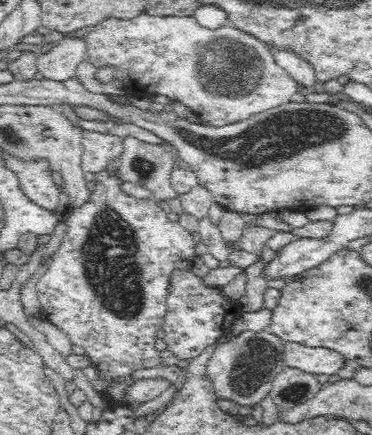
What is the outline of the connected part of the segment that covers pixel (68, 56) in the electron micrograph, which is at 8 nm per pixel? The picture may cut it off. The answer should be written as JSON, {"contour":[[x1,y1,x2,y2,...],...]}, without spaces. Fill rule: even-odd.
{"contour":[[64,38,44,54,36,54,37,77,54,81,74,78,77,66,86,60,86,44,78,38]]}

